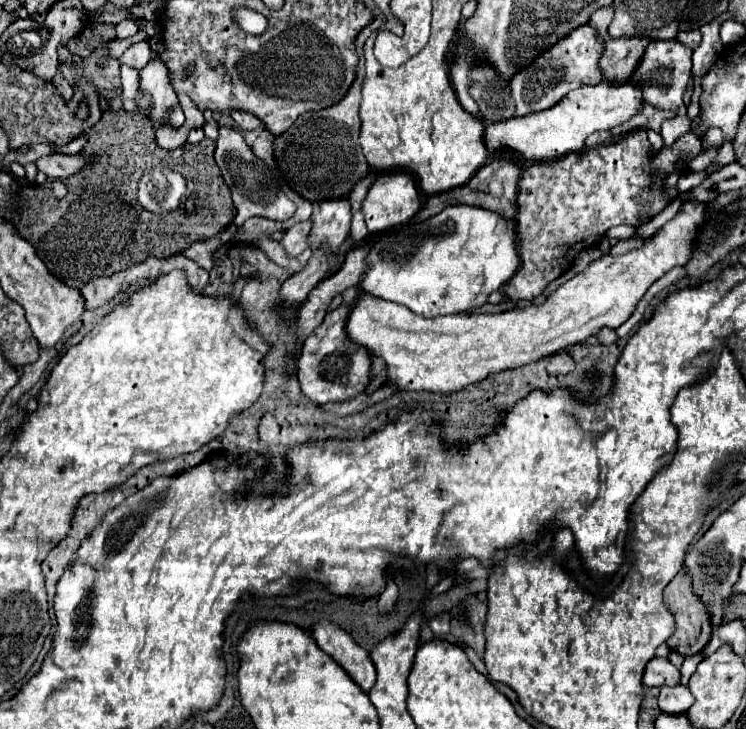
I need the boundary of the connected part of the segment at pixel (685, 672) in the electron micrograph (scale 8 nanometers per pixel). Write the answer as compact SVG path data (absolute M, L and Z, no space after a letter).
M698 653L694 656L686 657L681 668L681 679L680 683L684 686L688 686L689 680L697 669L698 664L703 660L704 656L702 653Z

